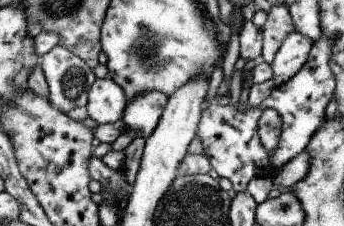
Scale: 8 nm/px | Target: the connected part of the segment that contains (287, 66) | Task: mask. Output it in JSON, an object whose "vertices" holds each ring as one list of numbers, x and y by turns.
{"vertices":[[292,32,280,46,271,63,276,86,282,85,306,63,311,47,311,39,300,32]]}

